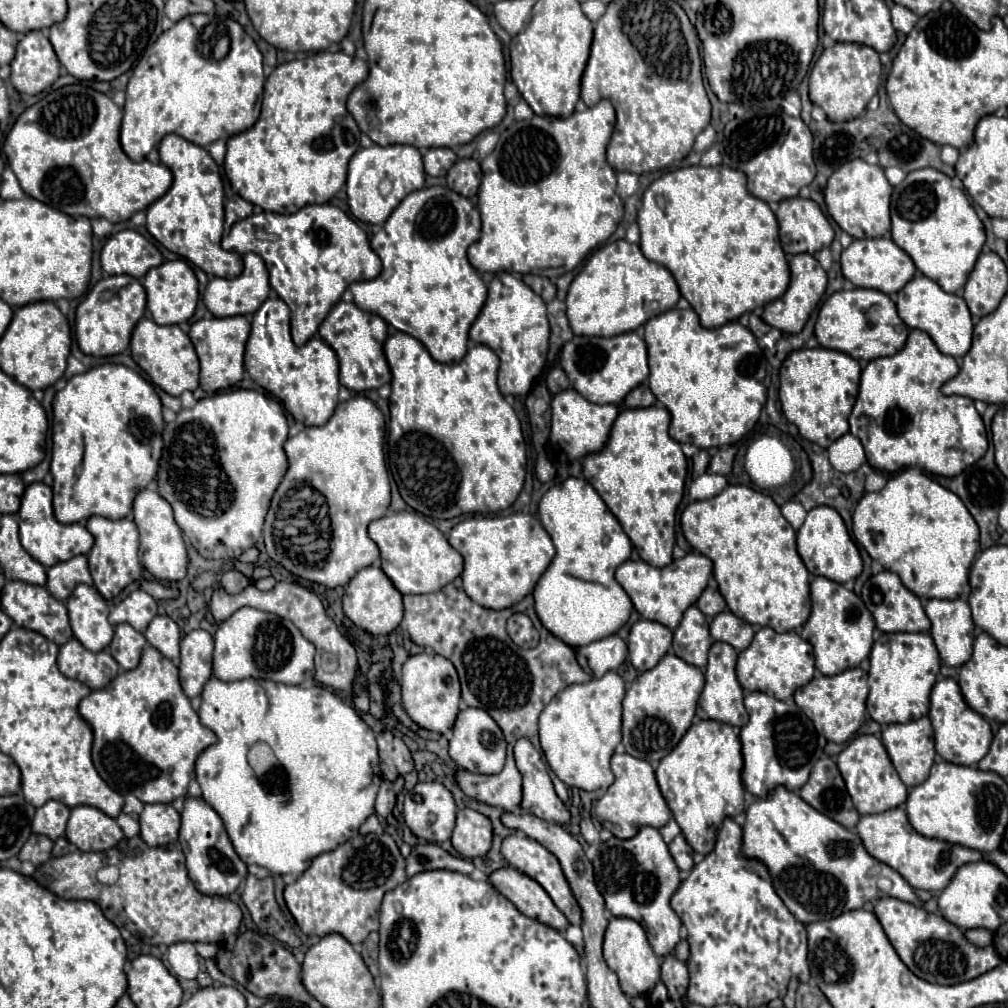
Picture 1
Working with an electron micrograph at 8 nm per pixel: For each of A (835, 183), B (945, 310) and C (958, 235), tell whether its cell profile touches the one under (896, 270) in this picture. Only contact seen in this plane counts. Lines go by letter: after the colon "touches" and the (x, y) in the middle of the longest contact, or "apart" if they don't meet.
A: touches (870, 237)
B: touches (905, 284)
C: touches (904, 251)

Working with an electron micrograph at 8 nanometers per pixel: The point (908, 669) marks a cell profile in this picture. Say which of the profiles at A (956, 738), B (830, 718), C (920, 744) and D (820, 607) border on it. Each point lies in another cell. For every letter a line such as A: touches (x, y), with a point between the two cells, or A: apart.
A: touches (929, 698)
B: touches (868, 693)
C: touches (904, 722)
D: touches (870, 650)

